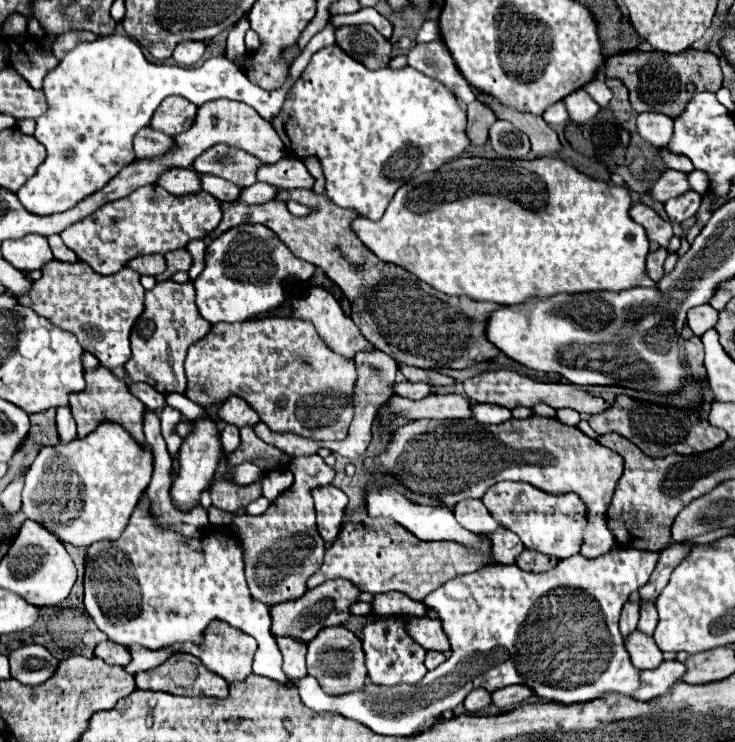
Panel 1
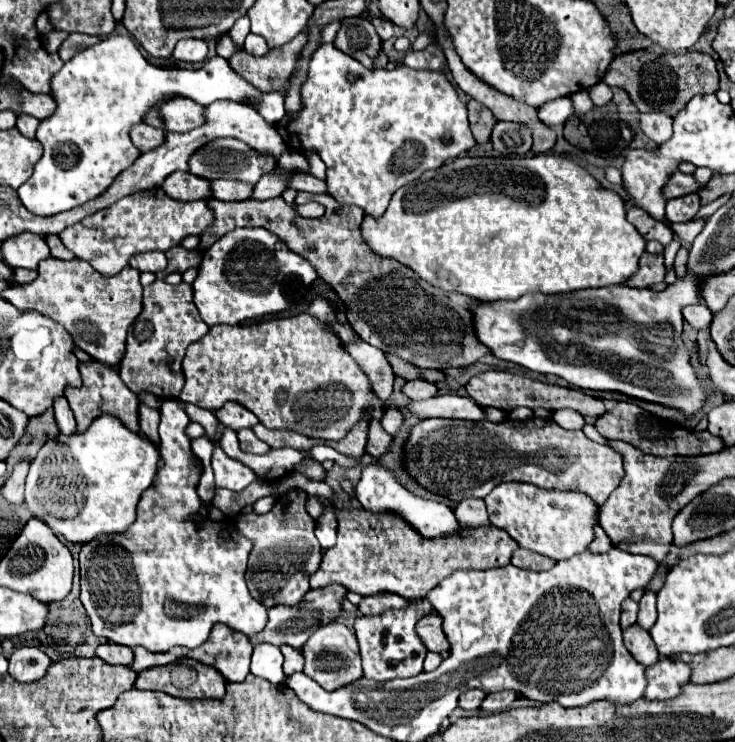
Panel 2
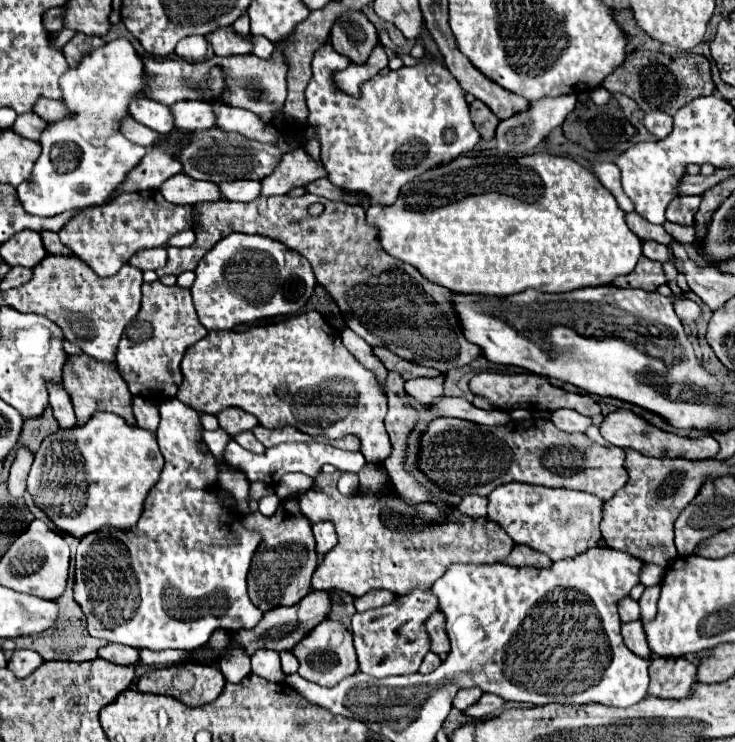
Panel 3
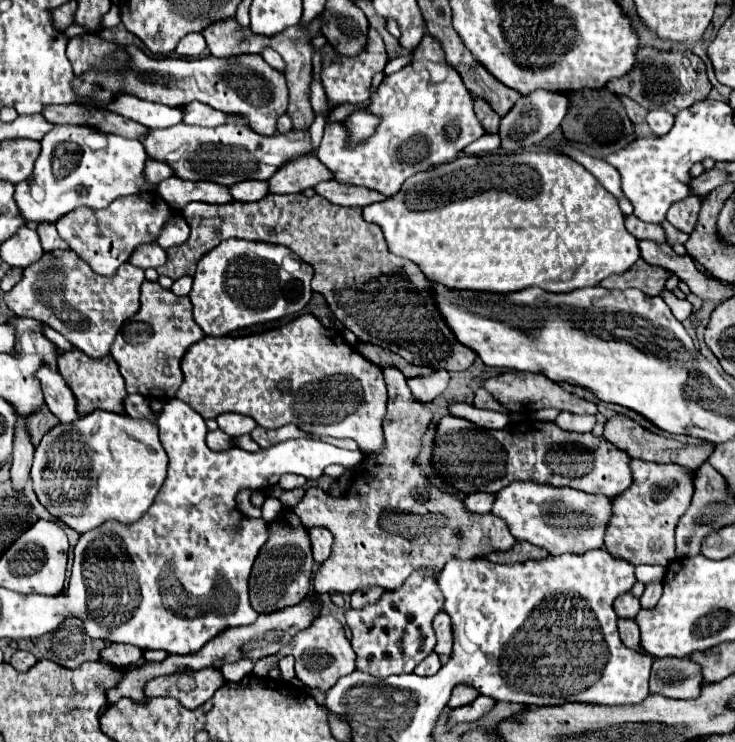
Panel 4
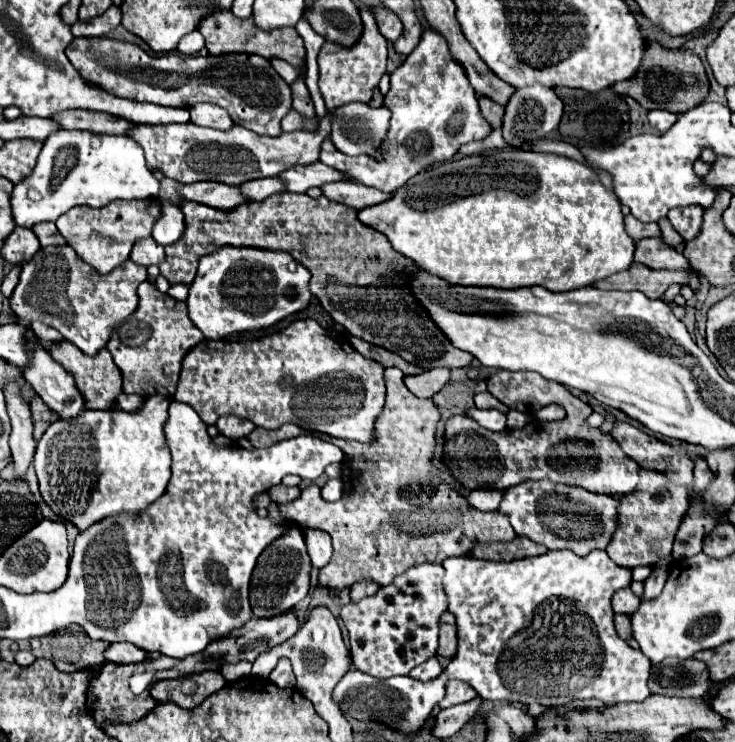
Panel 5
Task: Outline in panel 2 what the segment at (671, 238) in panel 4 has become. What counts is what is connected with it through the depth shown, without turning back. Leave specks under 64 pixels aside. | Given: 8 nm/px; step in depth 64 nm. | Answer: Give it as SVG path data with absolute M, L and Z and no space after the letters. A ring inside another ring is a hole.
M696 218L696 220L686 222L686 224L668 224L668 226L670 226L670 228L672 228L672 232L680 238L680 242L684 242L684 244L692 244L692 242L694 242L694 238L702 232L704 224L706 224L706 220Z

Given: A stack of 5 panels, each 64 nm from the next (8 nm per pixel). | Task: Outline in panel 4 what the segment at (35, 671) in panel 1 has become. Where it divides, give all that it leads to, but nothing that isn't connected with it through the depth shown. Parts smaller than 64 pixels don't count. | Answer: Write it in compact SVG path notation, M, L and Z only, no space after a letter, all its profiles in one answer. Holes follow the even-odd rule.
M16 650L10 664L18 670L18 672L26 672L28 668L32 668L36 664L36 656L32 652L26 652L26 650Z

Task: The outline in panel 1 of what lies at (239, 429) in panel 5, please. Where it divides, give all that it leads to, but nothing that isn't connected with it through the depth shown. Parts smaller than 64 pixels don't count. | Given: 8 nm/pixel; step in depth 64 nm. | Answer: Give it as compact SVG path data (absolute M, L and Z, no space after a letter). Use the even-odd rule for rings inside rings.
M228 398L220 408L218 408L218 418L224 420L226 424L232 424L236 428L244 428L244 426L254 426L260 422L258 414L242 400L242 398Z

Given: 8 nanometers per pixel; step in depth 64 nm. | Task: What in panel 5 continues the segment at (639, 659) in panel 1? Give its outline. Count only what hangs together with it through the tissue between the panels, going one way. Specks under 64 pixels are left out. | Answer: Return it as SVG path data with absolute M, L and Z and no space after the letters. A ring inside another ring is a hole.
M614 614L614 628L622 640L632 638L632 628L630 628L630 616L624 614Z

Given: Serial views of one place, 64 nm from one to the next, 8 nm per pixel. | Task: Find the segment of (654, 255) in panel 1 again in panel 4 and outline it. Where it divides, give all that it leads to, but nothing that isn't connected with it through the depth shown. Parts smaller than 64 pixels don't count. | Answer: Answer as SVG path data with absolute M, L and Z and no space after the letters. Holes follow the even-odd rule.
M638 260L628 272L610 276L610 278L602 280L600 286L610 288L610 290L612 288L618 288L618 290L638 288L646 296L660 296L666 280L668 280L668 272L664 268L650 266L650 264L644 264L644 260Z

